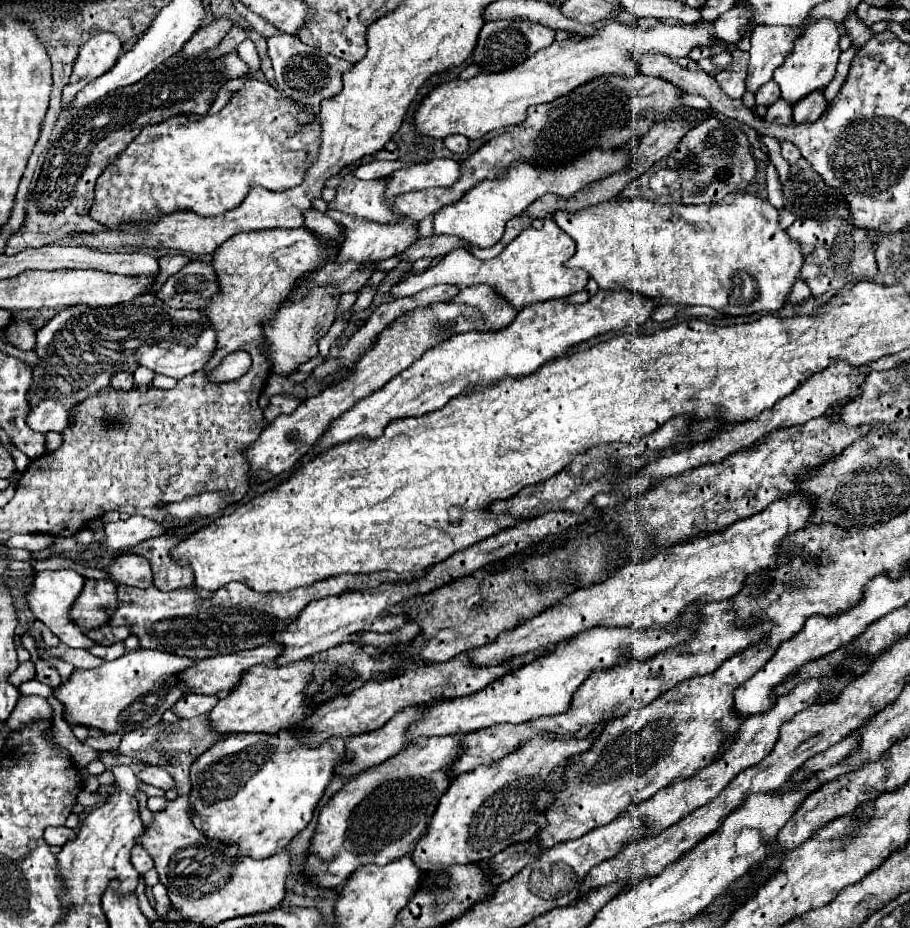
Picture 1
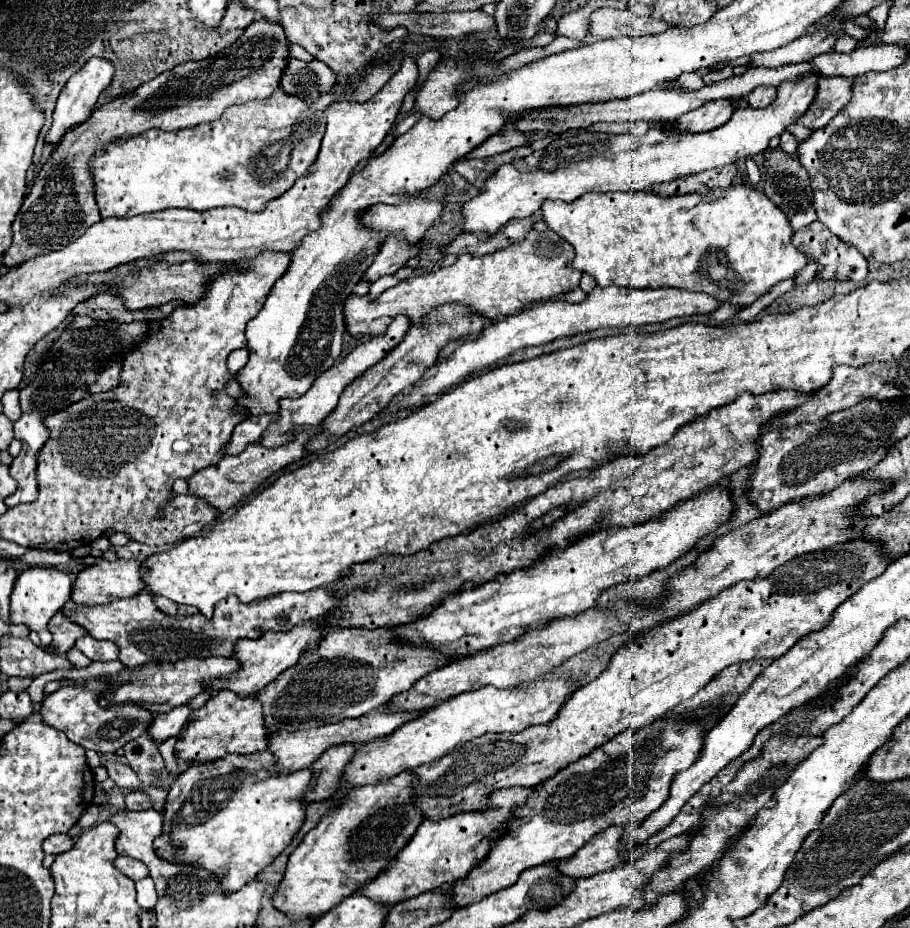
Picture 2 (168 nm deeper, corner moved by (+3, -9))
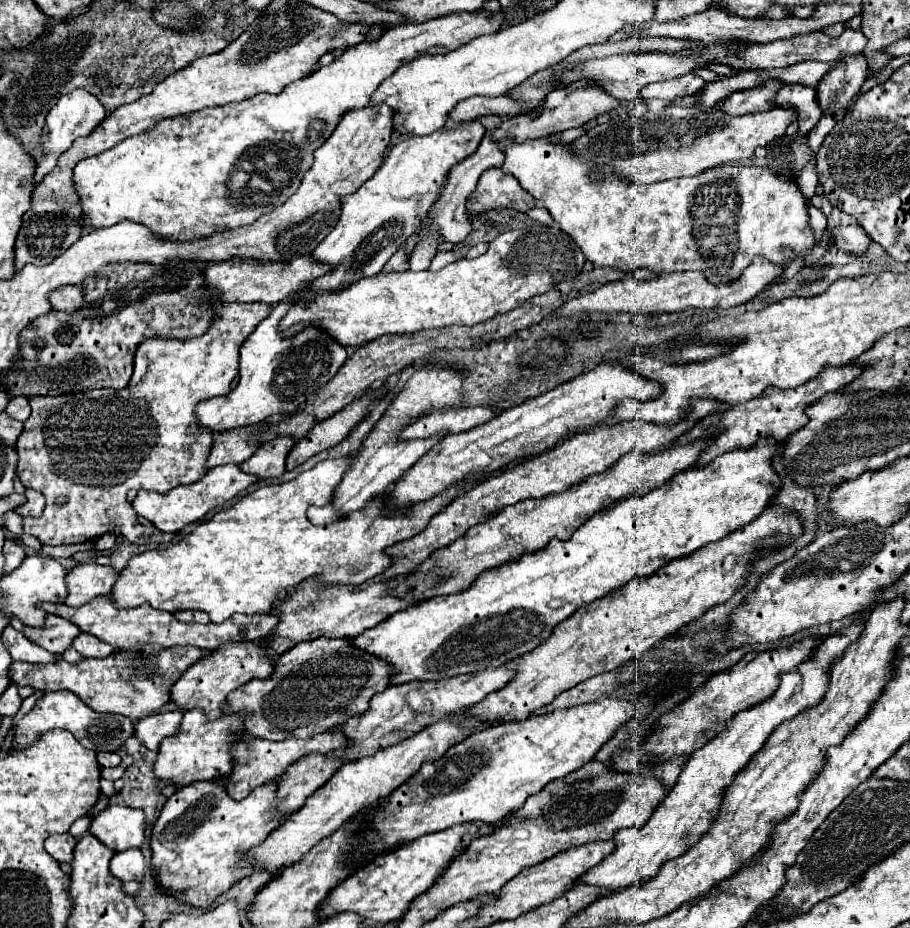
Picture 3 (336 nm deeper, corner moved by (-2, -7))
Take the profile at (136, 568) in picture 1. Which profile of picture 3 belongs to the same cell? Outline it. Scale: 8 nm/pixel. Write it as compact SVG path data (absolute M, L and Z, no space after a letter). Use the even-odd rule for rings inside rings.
M95 562L79 564L69 572L69 598L65 604L79 608L97 596L109 596L117 580L119 572L113 566L99 566Z

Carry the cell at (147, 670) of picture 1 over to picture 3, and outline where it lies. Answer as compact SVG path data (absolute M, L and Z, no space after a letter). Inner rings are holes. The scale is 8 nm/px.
M57 690L57 692L47 692L41 696L35 704L35 708L15 726L15 738L13 738L13 748L25 748L33 740L37 740L39 734L53 730L53 728L63 728L69 730L77 742L93 752L117 752L125 740L129 740L135 732L131 718L123 714L101 714L95 712L93 708L85 706L83 700L69 692L69 690Z

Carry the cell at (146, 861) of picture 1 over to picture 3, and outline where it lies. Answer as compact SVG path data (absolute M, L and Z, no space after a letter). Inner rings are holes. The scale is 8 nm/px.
M127 850L127 852L117 852L111 862L111 874L117 878L127 880L143 880L145 876L145 858L141 850Z

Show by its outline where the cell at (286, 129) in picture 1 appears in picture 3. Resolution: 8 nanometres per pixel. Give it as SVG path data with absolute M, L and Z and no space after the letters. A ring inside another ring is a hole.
M479 10L473 14L443 16L423 24L387 28L377 42L361 42L353 46L353 50L345 50L341 58L335 58L329 66L319 68L309 78L291 82L281 94L255 94L237 106L221 106L217 110L199 110L197 114L187 114L185 118L169 118L153 126L153 130L129 136L113 148L85 158L75 166L73 180L77 192L81 194L85 226L103 228L121 220L133 220L145 222L145 226L149 226L155 234L177 240L201 238L217 228L231 230L253 224L257 216L273 212L297 192L303 174L313 164L313 152L331 136L343 112L369 106L371 94L385 78L393 76L397 68L423 54L451 52L477 36L497 32L501 22L501 12L487 14L485 10Z

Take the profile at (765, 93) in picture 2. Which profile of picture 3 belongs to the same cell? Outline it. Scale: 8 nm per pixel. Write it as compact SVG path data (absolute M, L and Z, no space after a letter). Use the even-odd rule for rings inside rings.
M785 84L777 92L775 103L778 107L795 108L799 112L799 118L797 118L799 132L797 134L807 134L809 130L815 128L815 124L821 118L821 110L817 110L815 90L809 86Z

